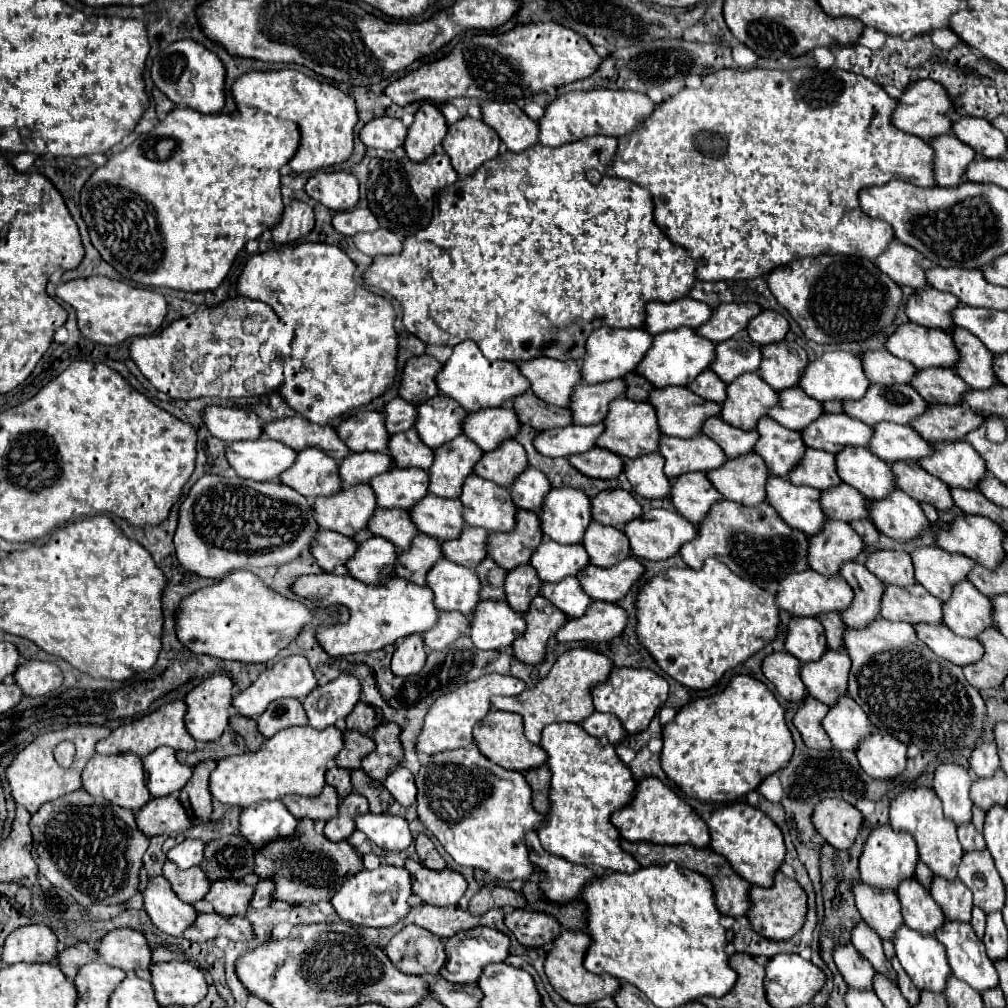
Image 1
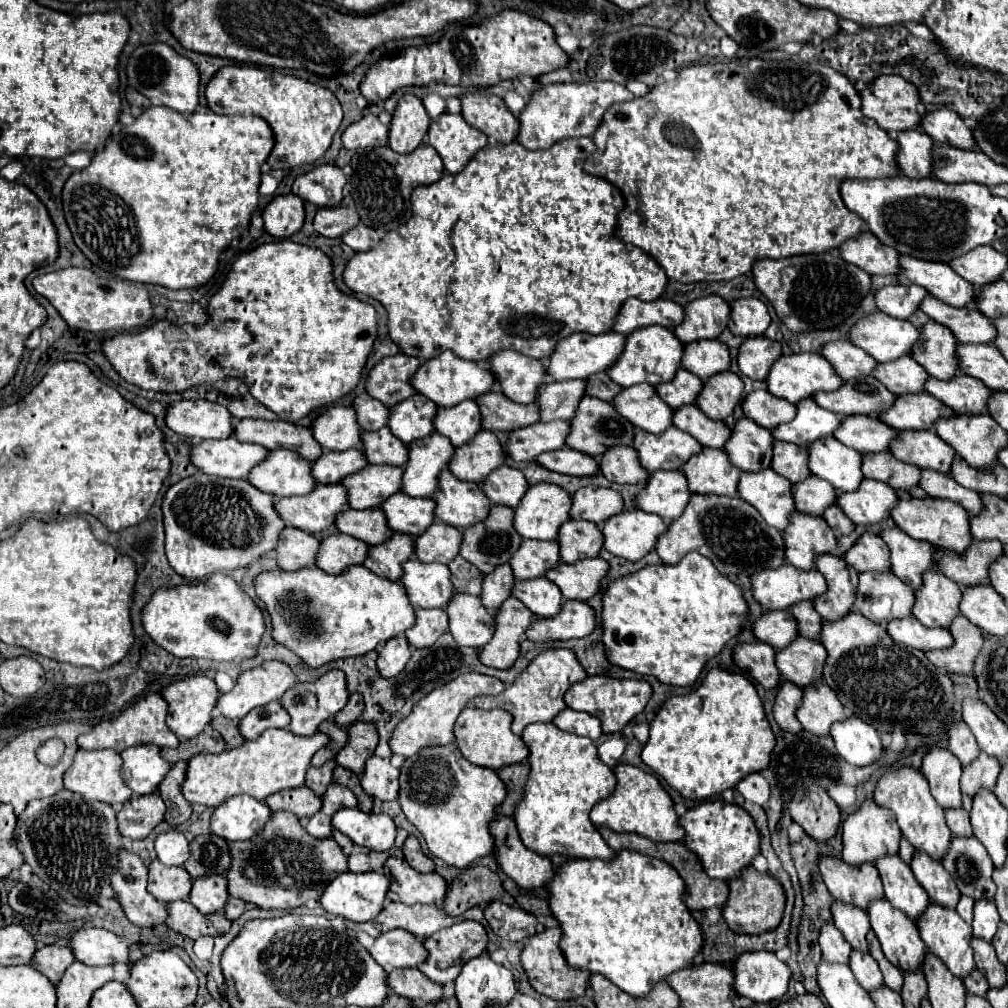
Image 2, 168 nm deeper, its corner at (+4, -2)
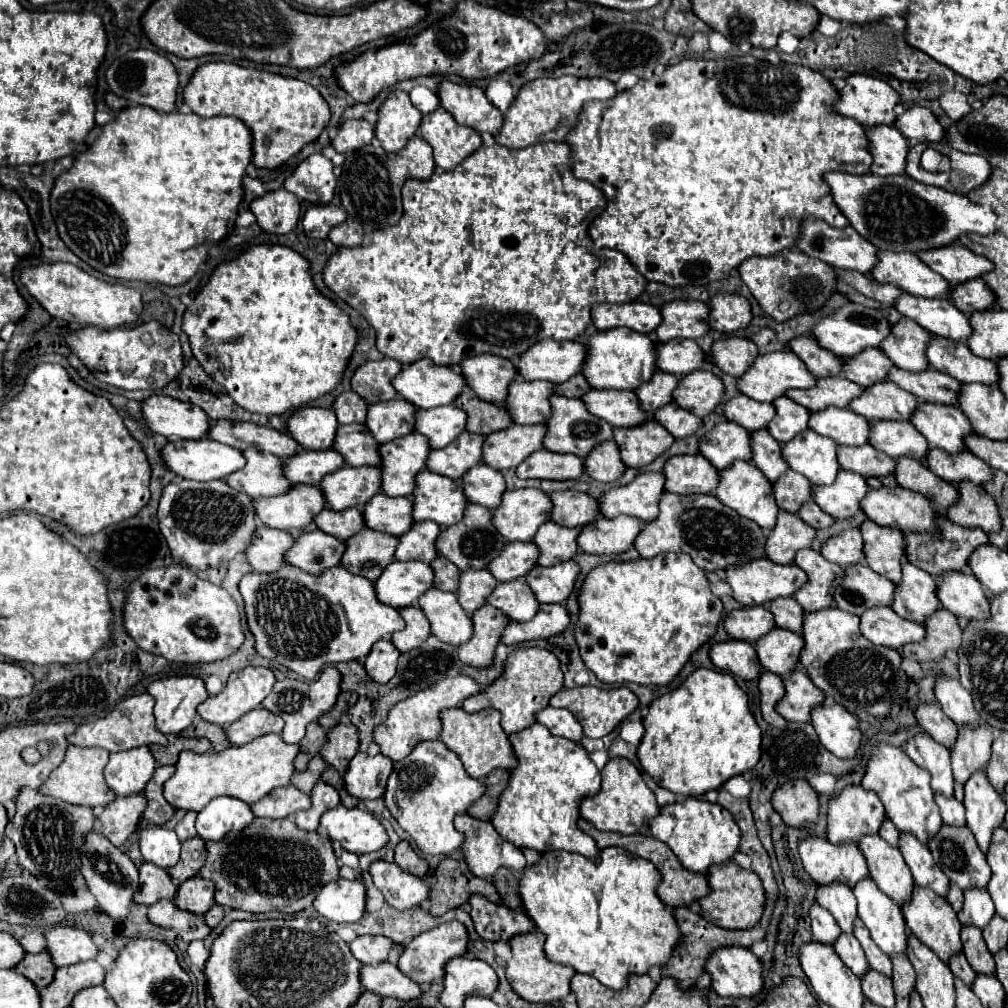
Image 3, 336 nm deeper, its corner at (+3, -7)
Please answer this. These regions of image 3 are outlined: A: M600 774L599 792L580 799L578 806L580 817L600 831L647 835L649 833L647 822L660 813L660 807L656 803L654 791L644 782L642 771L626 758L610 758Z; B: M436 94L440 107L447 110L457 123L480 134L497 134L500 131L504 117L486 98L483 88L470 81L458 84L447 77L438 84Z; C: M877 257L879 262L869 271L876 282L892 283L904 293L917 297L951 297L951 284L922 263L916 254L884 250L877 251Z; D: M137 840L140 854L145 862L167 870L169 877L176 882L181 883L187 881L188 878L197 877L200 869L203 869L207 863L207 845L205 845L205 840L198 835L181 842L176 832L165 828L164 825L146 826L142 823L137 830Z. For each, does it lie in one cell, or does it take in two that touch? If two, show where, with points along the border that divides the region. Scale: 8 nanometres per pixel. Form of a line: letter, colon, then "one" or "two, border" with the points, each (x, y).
A: one
B: one
C: one
D: two, border (181, 842), (178, 860), (166, 869)

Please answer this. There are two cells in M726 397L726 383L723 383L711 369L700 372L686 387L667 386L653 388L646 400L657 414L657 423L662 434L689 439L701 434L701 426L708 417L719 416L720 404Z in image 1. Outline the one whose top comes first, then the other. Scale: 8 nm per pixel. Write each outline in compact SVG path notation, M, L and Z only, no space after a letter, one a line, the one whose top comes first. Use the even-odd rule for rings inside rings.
M711 369L700 372L691 383L686 385L686 388L704 402L721 404L726 397L726 383L723 383Z
M683 386L653 388L646 402L655 409L662 434L683 439L700 435L704 420L720 412L720 404L704 402Z

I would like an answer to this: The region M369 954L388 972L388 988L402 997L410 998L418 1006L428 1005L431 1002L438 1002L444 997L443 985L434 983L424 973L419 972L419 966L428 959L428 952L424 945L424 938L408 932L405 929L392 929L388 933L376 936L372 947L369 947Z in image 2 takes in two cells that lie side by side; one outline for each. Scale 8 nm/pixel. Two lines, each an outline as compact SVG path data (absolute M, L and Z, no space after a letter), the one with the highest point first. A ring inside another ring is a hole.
M392 929L376 936L369 954L385 971L419 968L428 959L424 938L405 929Z
M419 968L394 969L388 972L388 988L402 997L410 998L418 1006L438 1002L444 997L443 985L434 983Z

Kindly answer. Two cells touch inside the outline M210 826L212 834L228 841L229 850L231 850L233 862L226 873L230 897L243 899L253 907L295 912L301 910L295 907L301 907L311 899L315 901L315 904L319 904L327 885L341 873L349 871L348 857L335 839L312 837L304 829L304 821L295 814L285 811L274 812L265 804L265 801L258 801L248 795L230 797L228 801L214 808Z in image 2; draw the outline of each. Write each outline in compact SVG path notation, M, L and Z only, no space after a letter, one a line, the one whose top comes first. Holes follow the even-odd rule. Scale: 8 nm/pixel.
M248 795L230 797L214 808L210 821L212 834L228 842L249 841L255 834L263 832L273 813L265 801Z
M276 811L271 814L271 820L264 826L263 832L255 834L249 841L228 842L233 862L226 873L228 879L228 890L230 897L237 897L249 902L253 907L266 910L290 910L295 912L301 909L307 901L315 901L319 904L321 895L327 885L335 880L341 873L349 871L348 857L342 847L335 842L335 839L316 839L304 829L304 821L295 814L285 811Z

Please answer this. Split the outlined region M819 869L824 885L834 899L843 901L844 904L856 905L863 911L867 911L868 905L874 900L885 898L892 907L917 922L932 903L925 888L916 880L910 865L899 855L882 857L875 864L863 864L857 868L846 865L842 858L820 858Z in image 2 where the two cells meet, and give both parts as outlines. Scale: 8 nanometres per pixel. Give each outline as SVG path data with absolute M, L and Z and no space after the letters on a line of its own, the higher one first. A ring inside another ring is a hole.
M899 855L882 857L875 864L883 882L885 899L912 921L918 921L932 903L925 888L916 880L910 865Z
M820 858L819 869L824 885L834 899L867 911L874 900L885 897L883 882L874 864L852 868L842 858Z

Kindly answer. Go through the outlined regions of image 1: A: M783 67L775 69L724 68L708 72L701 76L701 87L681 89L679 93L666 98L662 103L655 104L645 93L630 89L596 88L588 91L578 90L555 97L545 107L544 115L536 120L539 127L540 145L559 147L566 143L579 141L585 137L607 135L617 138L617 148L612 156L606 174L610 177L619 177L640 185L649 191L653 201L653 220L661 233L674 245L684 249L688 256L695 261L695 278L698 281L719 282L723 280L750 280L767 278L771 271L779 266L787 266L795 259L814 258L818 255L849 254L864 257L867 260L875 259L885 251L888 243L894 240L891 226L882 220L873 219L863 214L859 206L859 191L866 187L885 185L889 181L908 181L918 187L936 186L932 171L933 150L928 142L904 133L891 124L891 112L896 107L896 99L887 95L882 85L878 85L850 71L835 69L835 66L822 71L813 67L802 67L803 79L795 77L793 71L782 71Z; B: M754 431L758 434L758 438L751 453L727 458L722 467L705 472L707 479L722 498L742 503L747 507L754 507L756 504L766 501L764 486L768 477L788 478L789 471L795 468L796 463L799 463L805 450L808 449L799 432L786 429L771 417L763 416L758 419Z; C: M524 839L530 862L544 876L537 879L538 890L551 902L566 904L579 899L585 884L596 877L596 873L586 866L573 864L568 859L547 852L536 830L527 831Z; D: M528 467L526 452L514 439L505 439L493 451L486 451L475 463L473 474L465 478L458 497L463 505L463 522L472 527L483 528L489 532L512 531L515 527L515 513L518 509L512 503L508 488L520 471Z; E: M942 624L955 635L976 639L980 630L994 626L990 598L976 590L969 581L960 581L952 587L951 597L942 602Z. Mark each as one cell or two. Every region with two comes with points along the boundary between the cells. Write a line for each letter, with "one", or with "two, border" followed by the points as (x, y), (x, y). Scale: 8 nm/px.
A: two, border (656, 104), (654, 109), (635, 128), (626, 134), (621, 134), (617, 138)
B: two, border (752, 452), (762, 459), (770, 475)
C: one
D: two, border (473, 474), (490, 480), (507, 488)
E: one

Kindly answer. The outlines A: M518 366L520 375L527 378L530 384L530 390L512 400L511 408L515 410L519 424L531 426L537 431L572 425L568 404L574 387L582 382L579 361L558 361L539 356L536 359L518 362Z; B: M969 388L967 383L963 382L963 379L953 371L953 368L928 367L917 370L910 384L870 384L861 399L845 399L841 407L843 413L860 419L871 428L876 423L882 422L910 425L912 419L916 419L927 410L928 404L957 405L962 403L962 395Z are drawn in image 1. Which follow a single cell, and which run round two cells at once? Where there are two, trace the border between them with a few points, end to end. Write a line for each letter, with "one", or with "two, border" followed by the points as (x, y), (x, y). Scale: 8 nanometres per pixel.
A: two, border (531, 390), (533, 394), (543, 401), (567, 408)
B: two, border (910, 384), (919, 394), (928, 403)

